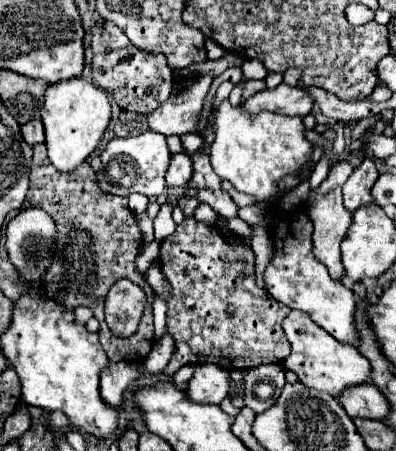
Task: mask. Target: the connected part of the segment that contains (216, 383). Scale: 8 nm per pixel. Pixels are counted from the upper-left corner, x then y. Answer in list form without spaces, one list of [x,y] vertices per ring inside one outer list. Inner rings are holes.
[[[199,364],[187,384],[187,398],[197,404],[219,404],[229,394],[229,372],[215,364]]]

